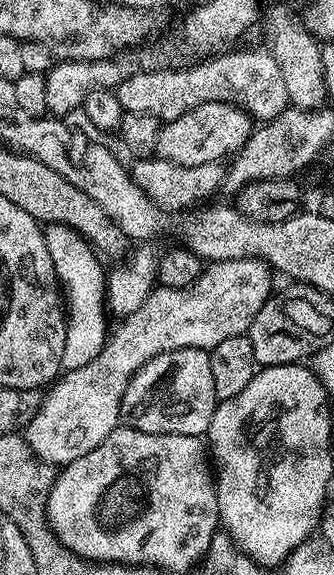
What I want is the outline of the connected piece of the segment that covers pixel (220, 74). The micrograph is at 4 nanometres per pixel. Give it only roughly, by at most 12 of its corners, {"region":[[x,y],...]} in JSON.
{"region":[[227,49],[114,88],[124,112],[160,121],[232,103],[255,121],[289,100],[270,50]]}

